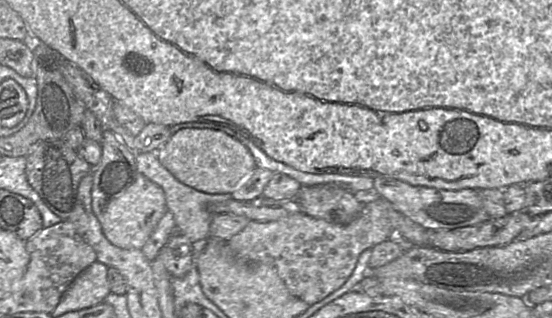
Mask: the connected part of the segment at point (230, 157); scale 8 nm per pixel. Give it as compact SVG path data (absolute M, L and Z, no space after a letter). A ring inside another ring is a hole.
M182 128L156 153L160 163L177 180L209 194L231 194L257 167L250 150L238 139L208 128Z

